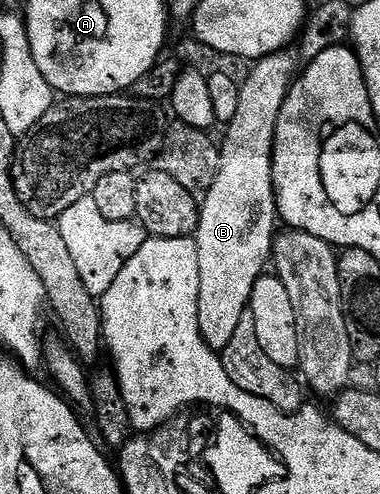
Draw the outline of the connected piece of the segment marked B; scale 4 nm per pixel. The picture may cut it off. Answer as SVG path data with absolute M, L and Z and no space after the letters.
M284 49L266 55L252 66L255 68L248 73L247 80L239 83L241 101L237 104L237 117L233 117L233 121L226 124L227 136L221 139L220 171L201 199L199 227L193 236L197 245L197 269L201 273L199 324L203 340L216 353L222 353L229 345L237 324L250 308L253 285L257 285L257 281L268 270L273 259L277 212L271 154L275 148L275 130L281 105L285 105L285 97L297 78L295 59L289 52L290 50Z

